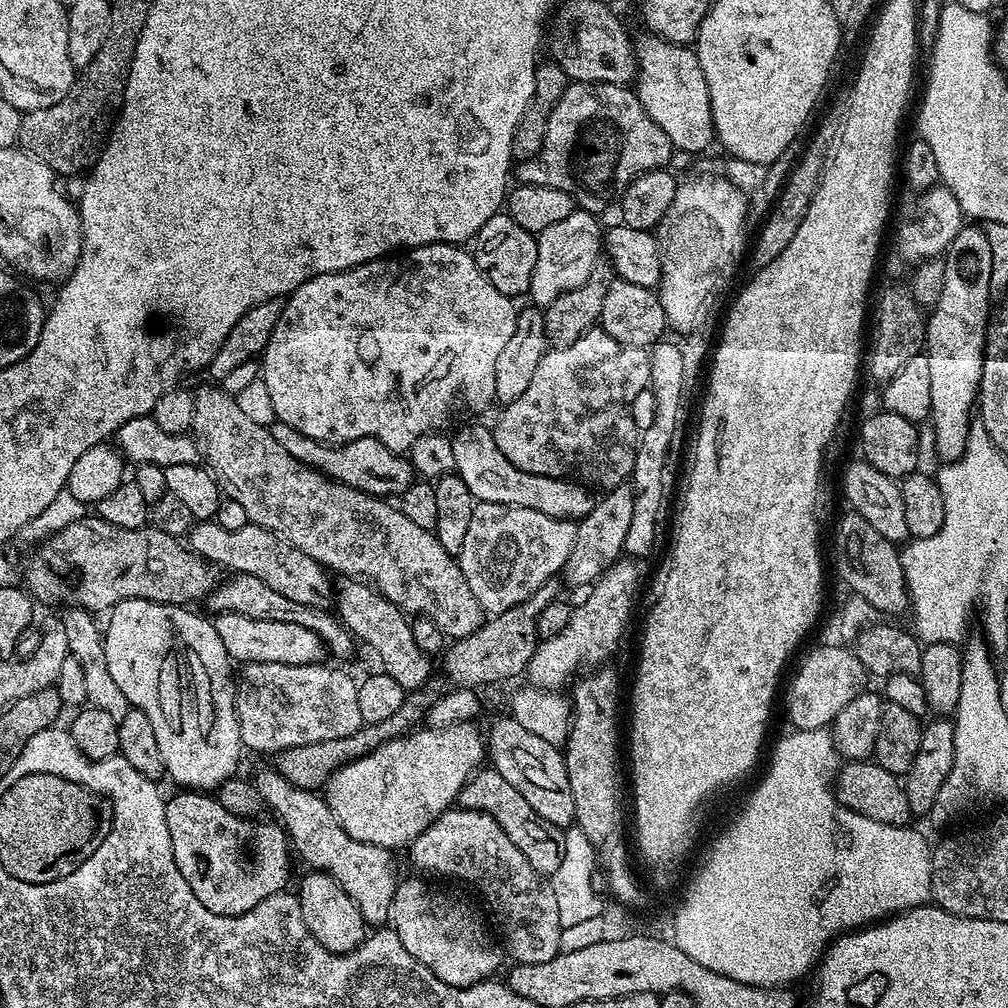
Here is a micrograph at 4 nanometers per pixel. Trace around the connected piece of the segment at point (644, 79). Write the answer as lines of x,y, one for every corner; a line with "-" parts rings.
644,34
640,41
634,44
634,95
639,98
646,115
662,128
662,133
672,144
673,149
684,152
700,152
714,144
714,129
712,127
712,111
710,96
706,86
706,78
702,74
702,66
698,62
695,51
683,44
672,44
660,36

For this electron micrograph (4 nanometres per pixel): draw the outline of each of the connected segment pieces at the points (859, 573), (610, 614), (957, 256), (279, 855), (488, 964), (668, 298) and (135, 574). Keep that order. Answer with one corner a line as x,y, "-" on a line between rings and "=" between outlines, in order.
851,510
836,524
836,537
832,540
832,552
836,555
836,572
848,583
848,588
852,592
857,592
866,603
872,608
877,608
880,612
885,612
888,616
900,616
907,613
910,608
910,597
908,595
908,584
904,581
904,567
900,561
900,552
897,545
891,540
882,538
866,518
862,518
858,513
=
621,558
611,564
591,585
592,593
580,605
577,603
573,607
570,622
566,622
564,629
554,634
554,638
537,643
533,655
534,670
540,670
540,678
550,678
550,690
560,690
564,683
567,685
577,675
575,672
579,668
602,663
619,646
624,627
628,624
628,615
632,612
636,583
640,580
631,563
635,564
631,559
=
964,226
949,243
942,259
944,262
944,281
942,294
931,309
932,317
926,320
926,355
930,366
930,406
932,414
932,444
941,456
941,461
951,462
960,457
966,448
968,430
974,420
974,405
980,395
980,379
984,365
984,338
988,330
990,308
988,312
988,292
992,287
992,255
983,227
=
180,790
177,793
177,796
169,795
164,806
172,853
182,878
186,878
192,887
194,898
198,898
206,910
219,916
240,916
287,885
284,883
288,880
288,856
290,857
288,837
277,840
253,831
249,840
243,840
240,831
243,830
245,821
227,812
211,795
200,790
=
416,878
420,880
404,880
401,879
396,886
396,893
394,894
394,898
392,899
392,906
390,909
390,924
391,927
396,932
398,938
402,942
402,946
406,950
406,954
410,954
415,958
423,968
427,968
432,975
436,976
442,983
449,984
451,988
468,988
471,984
479,984
482,980
487,980
489,977
493,975
492,972
496,968
496,956
492,953
492,944
488,941
488,936
484,933
484,924
479,920
478,917
472,913
472,908
468,904
463,904
460,900
455,900
452,896
447,896
444,892
439,892
436,888
431,888
430,885
427,884
427,879
424,878
=
692,176
689,180
680,180
674,190
673,201
670,202
669,208
660,217
660,220
656,222
654,227
654,235
656,237
656,246
658,248
658,254
660,255
660,279
658,281
658,297
660,299
660,305
664,311
664,319
667,327
672,328
677,334
685,334
687,332
694,332
698,329
703,329
708,320
708,311
712,308
712,303
716,300
716,295
723,290
728,284
728,279
736,272
736,252
732,248
736,248
740,244
740,239
744,236
744,226
746,227
746,221
748,219
748,197
744,192
740,193
740,188
736,184
731,184
724,176
=
86,514
81,520
70,522
36,546
36,553
29,558
24,568
23,583
28,595
39,603
41,600
44,604
79,606
92,614
107,613
124,600
149,600
155,604
188,606
193,603
191,600
203,601
218,582
217,569
177,537
151,526
114,526
98,514

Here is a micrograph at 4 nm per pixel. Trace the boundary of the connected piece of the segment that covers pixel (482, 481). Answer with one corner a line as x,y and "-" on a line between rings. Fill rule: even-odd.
468,422
465,428
460,428
456,433
451,433
452,453
454,454
454,472
460,480
466,484
466,489
472,495
473,501
481,504
505,504
506,506
518,506
526,510
538,510
547,516
553,516
559,520
579,521
592,508
593,497
588,497
588,492
578,485
572,484
571,479
558,476
543,476
542,474
530,474
526,470
516,468
505,458
502,450
498,450
496,438
491,427
483,428
480,424

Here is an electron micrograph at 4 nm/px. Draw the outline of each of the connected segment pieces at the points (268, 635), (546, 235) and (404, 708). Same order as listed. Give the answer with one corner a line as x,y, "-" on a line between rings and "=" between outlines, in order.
222,612
215,617
214,623
218,630
218,638
222,638
222,646
226,646
229,657
236,662
244,664
278,662
290,666
302,666
319,664
326,656
326,649
320,636
306,630
306,626
294,626
294,622
255,620
242,614
=
573,210
562,222
554,222
554,226
546,226
546,230
538,233
534,272
527,290
533,305
546,306
590,278
598,264
596,255
599,257
602,252
602,228
596,225
596,220
591,212
=
420,690
415,694
409,695
404,704
398,706
398,710
394,710
394,714
390,714
390,718
386,718
386,722
364,724
358,731
346,738
317,740
306,746
287,748
275,753
275,771
298,788
307,788
309,790
323,789
332,773
338,771
342,765
349,764
349,762
358,759
360,756
365,756
367,752
373,752
377,746
385,744
388,740
395,740
413,731
421,723
422,710
427,709
434,700
433,694
431,695
424,691
428,690

